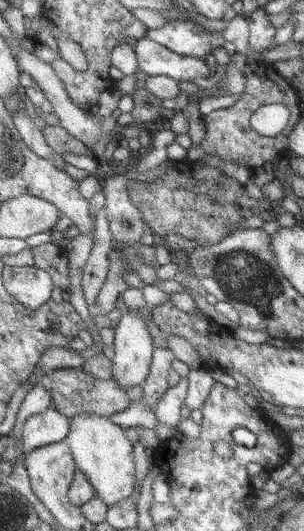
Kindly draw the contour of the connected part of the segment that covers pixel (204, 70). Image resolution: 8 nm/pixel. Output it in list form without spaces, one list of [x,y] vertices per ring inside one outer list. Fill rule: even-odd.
[[[148,37],[134,46],[139,55],[140,70],[149,76],[167,75],[178,81],[192,81],[196,77],[206,78],[210,73],[210,65],[205,59],[180,55]]]

